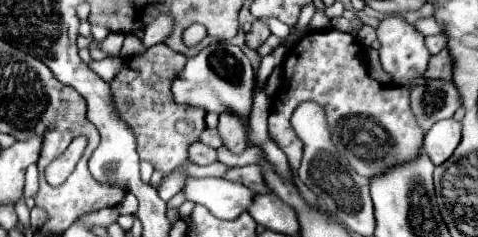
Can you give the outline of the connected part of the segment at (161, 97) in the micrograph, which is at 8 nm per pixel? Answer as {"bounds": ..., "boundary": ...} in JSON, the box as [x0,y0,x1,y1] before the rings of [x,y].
{"bounds":[109,44,205,178],"boundary":[[[157,44],[137,58],[125,58],[119,74],[109,82],[117,116],[135,134],[139,158],[157,168],[163,178],[177,166],[185,164],[187,148],[197,142],[199,134],[205,130],[205,110],[173,102],[171,82],[185,62],[185,54],[173,52],[165,44]]]}

